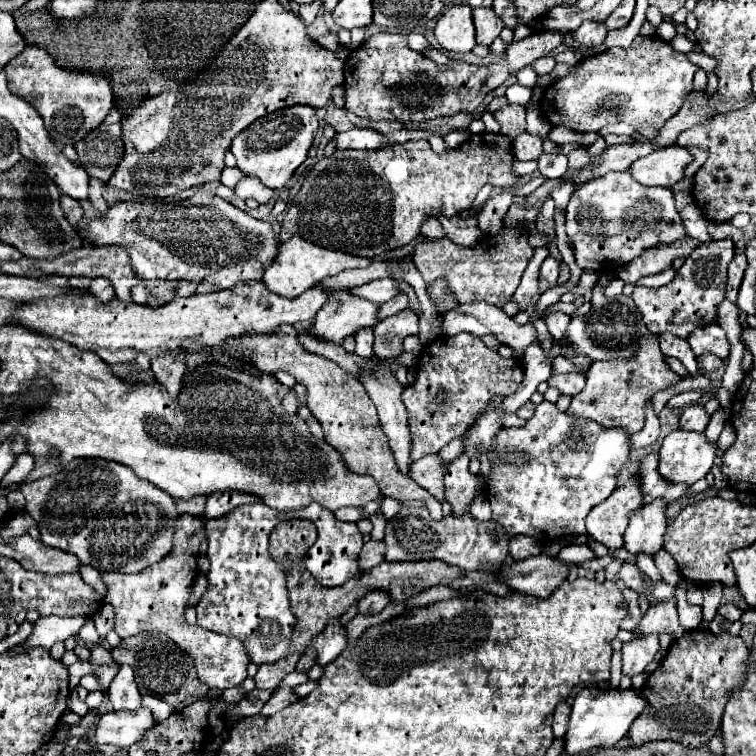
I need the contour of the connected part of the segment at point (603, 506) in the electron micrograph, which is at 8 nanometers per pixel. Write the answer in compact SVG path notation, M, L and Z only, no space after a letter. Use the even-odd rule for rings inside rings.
M632 474L620 484L620 488L612 492L612 496L592 508L592 512L586 516L586 530L606 548L622 548L622 536L630 514L642 506L642 480L640 476Z

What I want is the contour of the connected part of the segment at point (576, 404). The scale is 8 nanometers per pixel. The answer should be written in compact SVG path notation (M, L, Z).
M648 332L640 340L632 358L594 362L590 366L590 370L586 372L584 390L572 398L568 412L574 416L592 418L606 428L622 426L630 434L634 434L634 432L644 428L644 404L646 404L646 400L650 400L658 390L672 386L676 380L678 380L678 374L674 374L662 360L658 336Z

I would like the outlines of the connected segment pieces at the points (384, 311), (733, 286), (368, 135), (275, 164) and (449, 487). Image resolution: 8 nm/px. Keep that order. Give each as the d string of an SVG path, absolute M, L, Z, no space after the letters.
M400 292L400 294L396 294L390 302L386 302L386 304L380 306L378 318L384 320L386 316L396 314L396 312L400 312L400 310L404 310L404 308L408 308L408 296L406 296L406 292Z
M736 254L734 260L730 262L728 266L728 298L736 302L736 296L738 296L738 288L742 284L742 278L744 278L744 270L748 266L748 260L744 254Z
M352 128L336 136L336 148L360 148L360 150L378 150L388 146L388 138L374 128Z
M290 106L282 112L272 112L270 116L258 118L250 128L242 130L232 142L232 154L236 156L236 166L244 174L258 176L268 188L282 188L292 178L294 170L306 160L308 148L312 146L314 134L318 130L316 110L310 106Z
M460 454L454 462L450 462L450 468L446 472L446 500L452 504L454 514L464 514L470 508L472 498L478 492L478 476L474 476L468 470L470 458L466 454Z

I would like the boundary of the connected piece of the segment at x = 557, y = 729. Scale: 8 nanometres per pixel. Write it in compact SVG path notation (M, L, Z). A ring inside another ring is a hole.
M562 702L562 704L558 704L558 708L554 710L552 730L554 730L554 736L556 736L556 738L562 738L562 736L566 734L568 720L570 720L570 706L568 706L566 702Z

